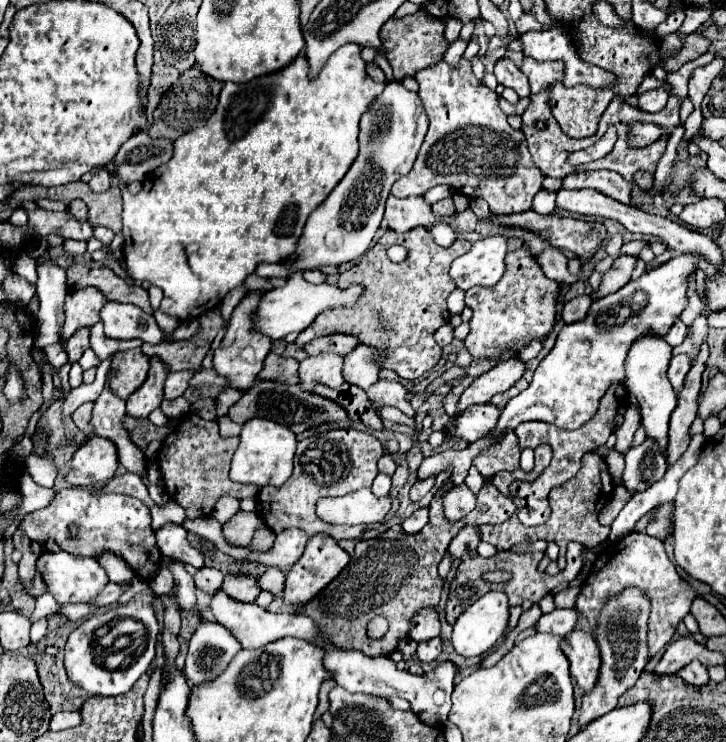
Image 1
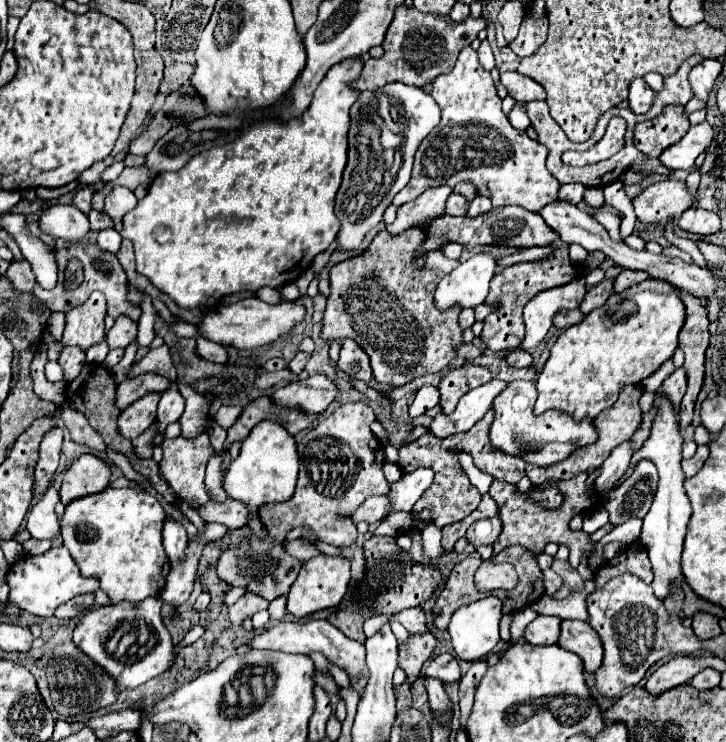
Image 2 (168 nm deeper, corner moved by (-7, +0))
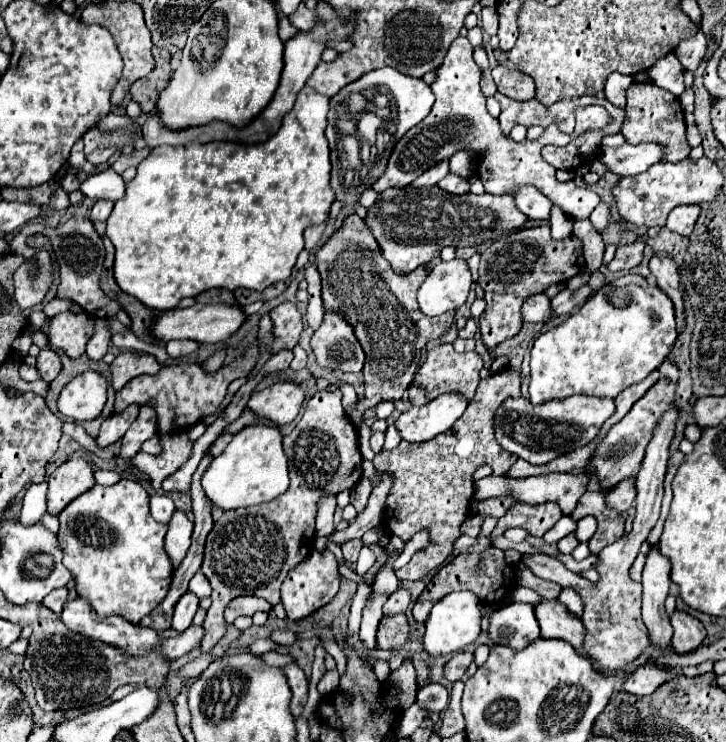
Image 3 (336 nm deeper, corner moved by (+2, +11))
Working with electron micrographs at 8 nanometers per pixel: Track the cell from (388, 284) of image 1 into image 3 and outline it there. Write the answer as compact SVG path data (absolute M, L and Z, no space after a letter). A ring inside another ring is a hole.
M348 215L334 237L316 253L316 267L322 275L324 309L346 317L366 353L366 397L347 411L352 423L359 428L365 410L380 401L396 401L404 395L414 379L420 351L428 341L440 339L452 327L454 311L436 317L424 315L418 307L416 291L428 275L428 265L420 265L408 275L394 273L390 263L382 257L370 227L358 215Z

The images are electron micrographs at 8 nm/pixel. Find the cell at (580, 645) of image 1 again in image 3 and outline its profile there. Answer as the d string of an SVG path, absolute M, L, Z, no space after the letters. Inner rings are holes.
M542 601L536 607L536 619L542 631L544 639L550 637L560 637L564 641L568 641L574 649L580 649L584 643L584 625L580 621L580 617L576 617L574 613L570 613L566 609L566 605L562 605L560 601Z

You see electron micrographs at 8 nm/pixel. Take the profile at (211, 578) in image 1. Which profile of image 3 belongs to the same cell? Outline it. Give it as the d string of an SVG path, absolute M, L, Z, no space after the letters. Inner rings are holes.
M188 591L188 593L184 593L180 597L180 601L174 607L174 619L172 619L172 627L176 631L186 631L190 627L192 617L194 617L194 613L198 609L198 601L200 599L192 591Z

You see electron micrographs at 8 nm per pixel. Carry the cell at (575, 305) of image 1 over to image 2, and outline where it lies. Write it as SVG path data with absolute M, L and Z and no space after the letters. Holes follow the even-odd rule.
M575 308L575 310L561 310L561 312L557 312L553 316L553 326L557 326L557 328L569 328L569 326L581 322L581 320L583 320L583 314L581 314L579 308Z

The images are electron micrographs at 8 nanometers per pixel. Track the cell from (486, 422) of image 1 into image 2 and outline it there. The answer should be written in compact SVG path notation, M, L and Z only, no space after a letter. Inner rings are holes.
M515 380L505 386L505 390L495 398L495 422L491 424L491 442L495 448L511 456L521 456L527 464L545 468L569 458L577 448L589 446L597 440L597 430L593 420L575 420L573 416L561 412L561 418L545 418L533 414L533 382Z

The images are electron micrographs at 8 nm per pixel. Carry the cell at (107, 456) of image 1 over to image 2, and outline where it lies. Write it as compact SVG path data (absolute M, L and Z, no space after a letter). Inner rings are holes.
M83 454L69 466L69 470L63 476L63 484L59 490L61 502L67 506L69 502L81 496L103 492L109 486L109 476L111 470L101 458L93 454Z

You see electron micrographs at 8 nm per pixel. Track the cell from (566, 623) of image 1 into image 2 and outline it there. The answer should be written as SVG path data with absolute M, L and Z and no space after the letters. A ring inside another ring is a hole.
M537 616L527 628L525 628L525 642L533 646L551 646L557 642L561 632L561 620L555 616Z

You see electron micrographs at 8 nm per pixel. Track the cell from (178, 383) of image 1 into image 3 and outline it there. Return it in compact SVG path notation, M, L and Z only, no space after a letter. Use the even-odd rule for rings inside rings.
M146 403L140 407L138 419L130 425L126 435L122 437L122 457L134 457L140 451L140 445L146 439L152 439L158 433L158 423L156 423L156 409L152 403Z

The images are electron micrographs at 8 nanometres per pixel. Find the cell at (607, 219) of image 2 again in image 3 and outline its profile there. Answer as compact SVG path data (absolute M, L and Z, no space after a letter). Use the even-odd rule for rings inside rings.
M456 37L444 57L444 63L436 69L436 79L430 85L436 103L428 117L418 123L412 131L408 131L392 151L392 157L388 159L388 169L380 181L372 187L376 193L382 193L388 187L408 187L420 173L428 171L432 165L450 159L460 149L468 151L472 165L476 165L476 175L482 179L486 193L492 195L504 195L504 193L516 193L524 185L536 187L554 203L560 205L560 209L572 217L572 219L588 219L592 209L600 203L600 197L586 187L578 187L576 183L562 183L556 179L556 169L548 165L540 151L548 143L564 143L564 133L556 127L548 127L544 135L536 141L512 141L506 137L500 129L500 123L496 117L492 117L486 109L486 97L480 91L480 67L476 65L472 57L474 49L466 37Z

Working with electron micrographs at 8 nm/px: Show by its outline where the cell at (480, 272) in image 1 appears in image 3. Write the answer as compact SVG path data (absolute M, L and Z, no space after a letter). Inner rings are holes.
M454 257L452 261L440 261L438 265L434 265L430 269L426 281L418 289L418 303L420 303L422 313L434 317L434 315L440 315L444 311L458 309L460 305L464 305L470 289L472 289L472 273L470 273L468 261Z

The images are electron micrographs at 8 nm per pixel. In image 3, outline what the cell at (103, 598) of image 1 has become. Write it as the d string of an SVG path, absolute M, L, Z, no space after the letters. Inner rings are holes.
M60 587L60 589L52 591L42 603L44 603L48 609L52 609L56 615L60 615L60 613L62 613L62 605L66 603L66 599L68 599L68 589L66 589L66 587Z

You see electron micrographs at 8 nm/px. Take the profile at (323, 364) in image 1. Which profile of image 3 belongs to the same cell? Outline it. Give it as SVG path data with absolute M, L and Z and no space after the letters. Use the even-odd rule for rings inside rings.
M278 381L266 387L264 391L254 391L248 401L248 409L256 411L256 415L276 425L284 425L296 419L302 403L304 403L302 385L294 381Z

